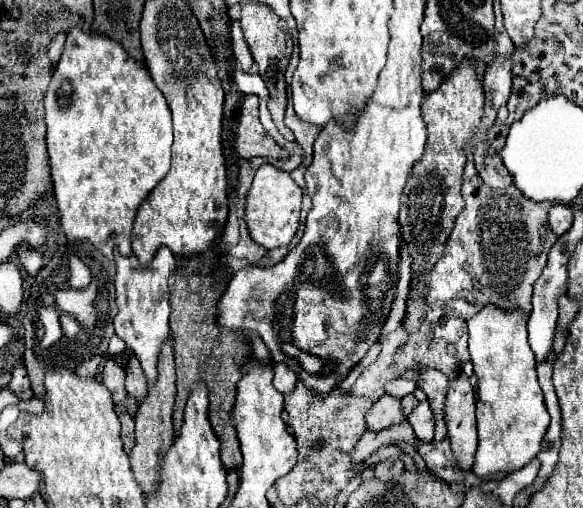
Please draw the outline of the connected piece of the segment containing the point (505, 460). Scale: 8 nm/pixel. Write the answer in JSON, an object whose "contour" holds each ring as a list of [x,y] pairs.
{"contour":[[[485,306],[477,316],[473,316],[469,322],[469,352],[471,352],[471,362],[473,362],[473,368],[475,368],[475,376],[479,378],[479,384],[477,384],[477,430],[479,430],[479,448],[477,448],[477,454],[475,454],[475,464],[473,464],[473,472],[479,476],[479,478],[487,478],[491,474],[509,474],[509,472],[515,472],[523,466],[527,466],[541,450],[541,442],[545,438],[545,432],[547,432],[547,426],[549,426],[549,412],[543,404],[543,396],[541,396],[541,388],[539,388],[539,382],[537,382],[537,372],[535,372],[535,356],[533,356],[533,350],[527,342],[527,316],[521,314],[521,310],[515,310],[515,312],[505,312],[505,310],[499,310],[495,306]]]}

